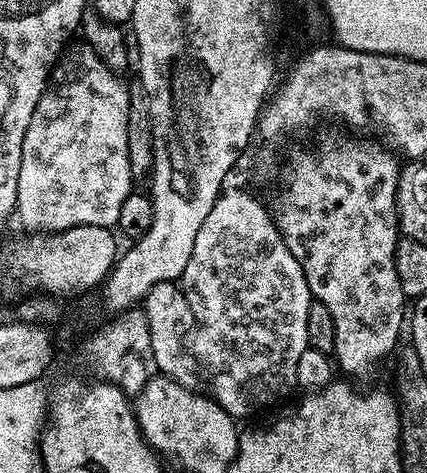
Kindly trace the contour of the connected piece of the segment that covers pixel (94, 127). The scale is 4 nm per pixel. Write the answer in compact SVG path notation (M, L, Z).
M86 42L72 43L51 69L47 89L29 118L25 142L21 146L21 174L17 178L17 220L31 234L64 232L77 226L101 226L114 229L119 223L121 205L133 190L129 170L127 127L131 124L131 92L123 85L123 76L110 69Z

